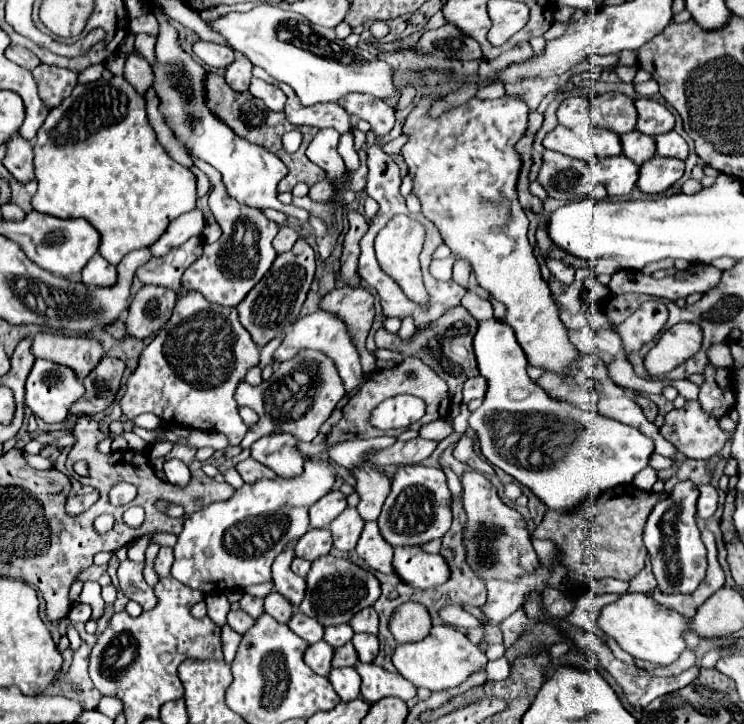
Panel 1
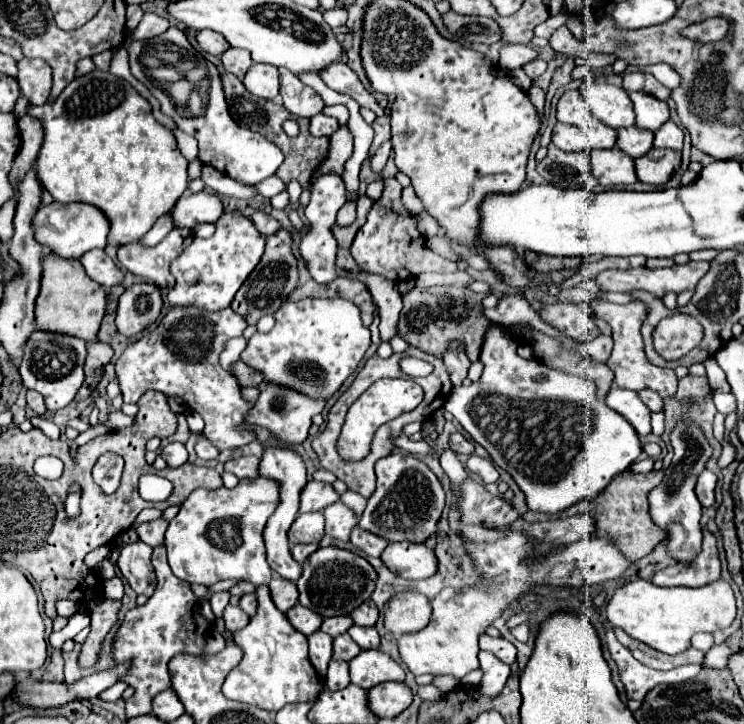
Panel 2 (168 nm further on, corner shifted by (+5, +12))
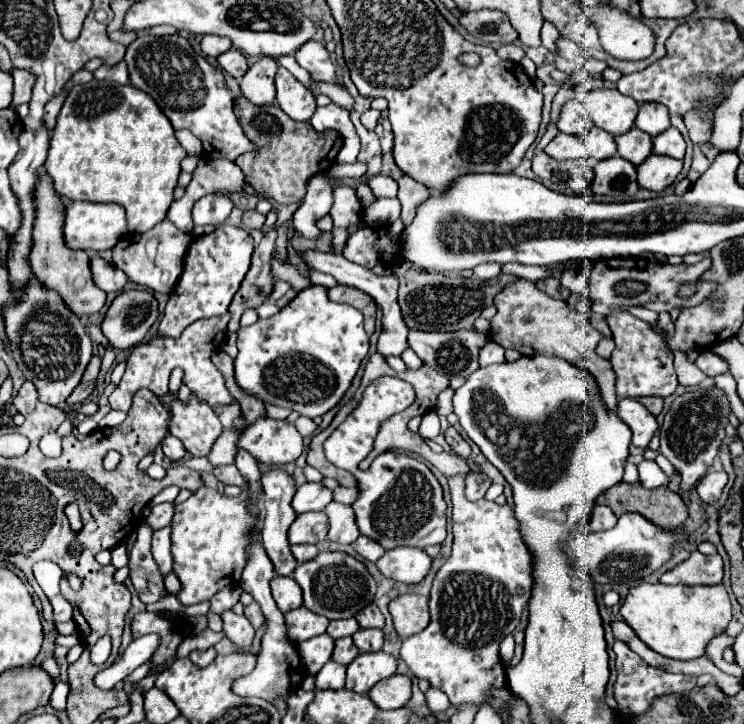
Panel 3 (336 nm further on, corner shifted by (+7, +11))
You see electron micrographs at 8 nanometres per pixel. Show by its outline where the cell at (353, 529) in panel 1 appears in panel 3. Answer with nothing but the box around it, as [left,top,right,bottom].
[326,501,360,543]

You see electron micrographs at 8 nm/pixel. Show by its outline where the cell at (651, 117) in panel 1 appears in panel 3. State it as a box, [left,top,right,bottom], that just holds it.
[636,103,670,137]

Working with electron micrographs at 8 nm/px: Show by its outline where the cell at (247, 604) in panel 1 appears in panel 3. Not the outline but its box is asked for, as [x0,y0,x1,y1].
[244,603,264,629]

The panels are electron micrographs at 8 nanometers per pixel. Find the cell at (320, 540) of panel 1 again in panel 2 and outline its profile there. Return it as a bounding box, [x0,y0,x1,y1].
[288,512,324,545]

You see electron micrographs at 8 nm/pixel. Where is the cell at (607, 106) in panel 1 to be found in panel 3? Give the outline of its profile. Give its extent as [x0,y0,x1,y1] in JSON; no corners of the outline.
[582,89,638,137]

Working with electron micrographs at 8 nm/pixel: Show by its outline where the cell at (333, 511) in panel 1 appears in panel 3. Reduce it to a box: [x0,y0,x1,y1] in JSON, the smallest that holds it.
[292,483,332,513]

